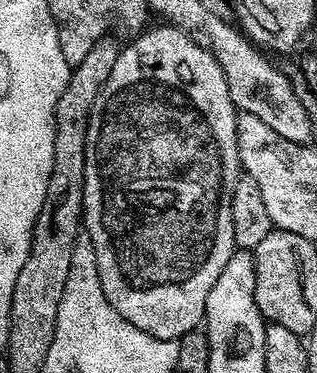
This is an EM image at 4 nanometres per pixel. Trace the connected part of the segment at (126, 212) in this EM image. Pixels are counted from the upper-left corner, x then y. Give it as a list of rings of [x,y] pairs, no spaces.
[[[162,24],[164,26],[153,25],[151,28],[145,29],[139,36],[133,37],[129,46],[125,45],[121,49],[118,60],[114,60],[114,68],[110,71],[110,80],[106,80],[106,84],[100,90],[99,96],[96,97],[96,103],[92,105],[92,117],[88,119],[88,135],[86,136],[86,168],[84,169],[84,216],[82,219],[83,229],[90,236],[90,240],[94,244],[94,256],[98,260],[98,276],[102,280],[102,288],[106,300],[110,300],[110,304],[121,314],[127,322],[134,324],[134,328],[138,328],[142,332],[146,332],[151,338],[171,338],[178,340],[184,334],[189,334],[191,330],[197,329],[204,321],[204,313],[206,312],[206,296],[210,296],[210,288],[214,288],[218,276],[222,276],[222,268],[226,268],[226,264],[237,253],[238,247],[234,240],[234,220],[232,219],[232,197],[234,196],[234,188],[238,184],[238,180],[242,177],[242,167],[240,157],[238,156],[238,136],[236,135],[236,105],[230,100],[230,88],[226,88],[226,76],[222,76],[222,68],[218,64],[218,60],[214,60],[214,56],[209,52],[207,46],[201,44],[193,35],[184,33],[179,27],[173,24]]]

